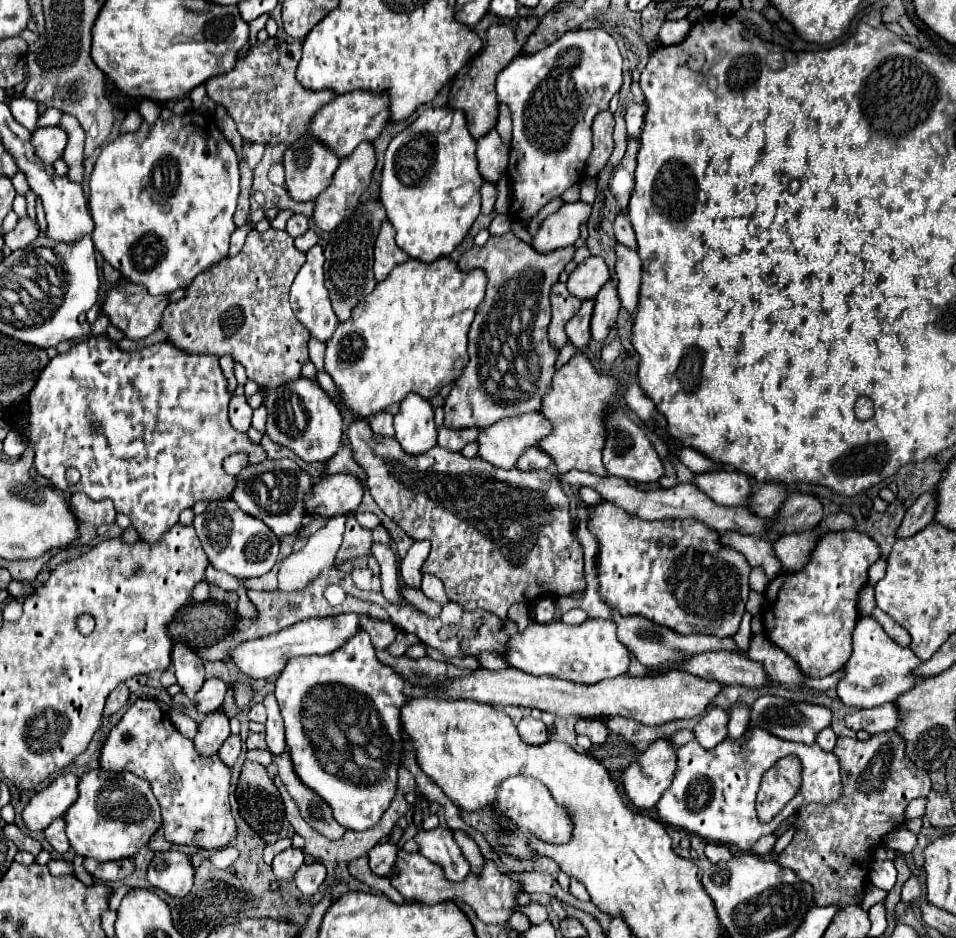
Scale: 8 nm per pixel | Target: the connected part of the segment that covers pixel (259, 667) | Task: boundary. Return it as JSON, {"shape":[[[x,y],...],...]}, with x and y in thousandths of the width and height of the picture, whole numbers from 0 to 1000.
{"shape":[[[360,654],[360,656],[351,656],[351,658],[341,658],[341,660],[318,660],[314,664],[308,664],[301,671],[295,671],[293,675],[249,686],[243,692],[241,703],[262,724],[280,724],[285,720],[291,720],[299,711],[301,703],[308,703],[314,698],[343,698],[343,696],[356,692],[372,675],[374,675],[374,656],[372,654]]]}

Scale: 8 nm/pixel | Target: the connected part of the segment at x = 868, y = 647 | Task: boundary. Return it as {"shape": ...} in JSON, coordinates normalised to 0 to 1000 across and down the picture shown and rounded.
{"shape":[[[897,658],[897,664],[891,673],[891,698],[887,707],[883,709],[883,722],[879,722],[874,730],[874,739],[881,745],[883,752],[893,756],[904,754],[918,754],[929,747],[937,747],[946,737],[958,730],[958,722],[954,720],[954,713],[962,709],[962,703],[958,703],[956,694],[952,690],[941,690],[916,664],[916,660]]]}

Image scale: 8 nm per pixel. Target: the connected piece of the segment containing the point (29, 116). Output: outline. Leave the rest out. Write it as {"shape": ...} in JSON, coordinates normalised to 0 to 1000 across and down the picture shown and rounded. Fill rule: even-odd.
{"shape":[[[19,103],[10,110],[10,118],[15,123],[15,127],[25,133],[27,138],[36,140],[38,138],[38,127],[40,127],[40,114],[38,108],[27,106],[27,103]]]}

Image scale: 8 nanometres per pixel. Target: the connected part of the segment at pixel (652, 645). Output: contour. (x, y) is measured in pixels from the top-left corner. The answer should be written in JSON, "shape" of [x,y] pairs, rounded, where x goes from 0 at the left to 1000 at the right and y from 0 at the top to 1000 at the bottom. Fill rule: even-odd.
{"shape":[[[640,649],[640,662],[646,668],[646,681],[649,686],[653,686],[657,690],[657,694],[678,713],[688,713],[692,709],[699,707],[709,707],[713,703],[720,703],[728,696],[734,694],[753,694],[753,692],[762,692],[762,694],[772,694],[770,686],[766,681],[751,681],[751,679],[743,679],[743,677],[709,677],[705,673],[701,673],[699,668],[692,668],[688,664],[682,664],[680,660],[674,658],[659,658],[659,656],[649,656],[644,649]]]}

